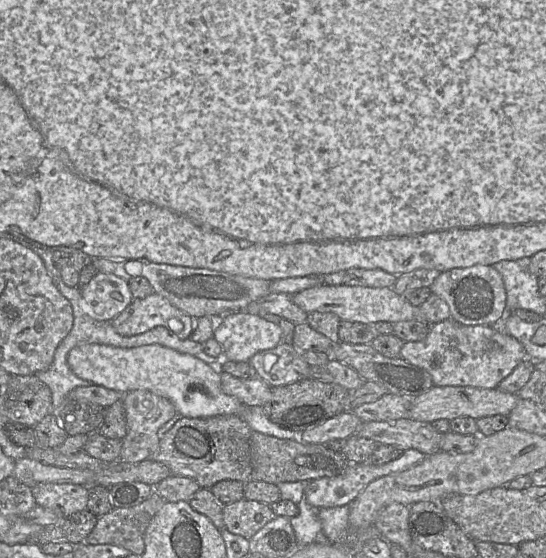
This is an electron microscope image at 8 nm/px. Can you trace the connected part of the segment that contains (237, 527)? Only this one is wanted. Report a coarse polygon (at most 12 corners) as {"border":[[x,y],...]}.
{"border":[[244,498],[224,505],[225,528],[247,540],[276,517]]}

